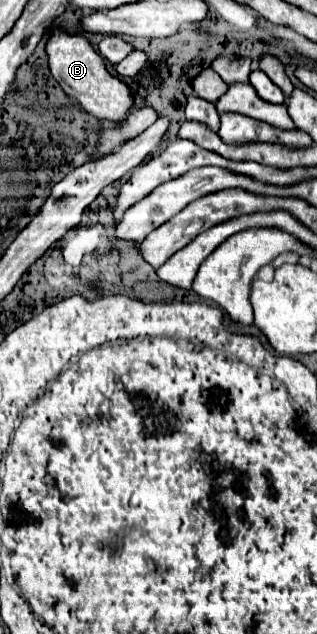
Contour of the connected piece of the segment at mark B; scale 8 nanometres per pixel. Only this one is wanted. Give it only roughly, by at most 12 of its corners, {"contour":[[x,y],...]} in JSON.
{"contour":[[54,32],[52,76],[88,114],[124,122],[132,90],[86,38]]}

